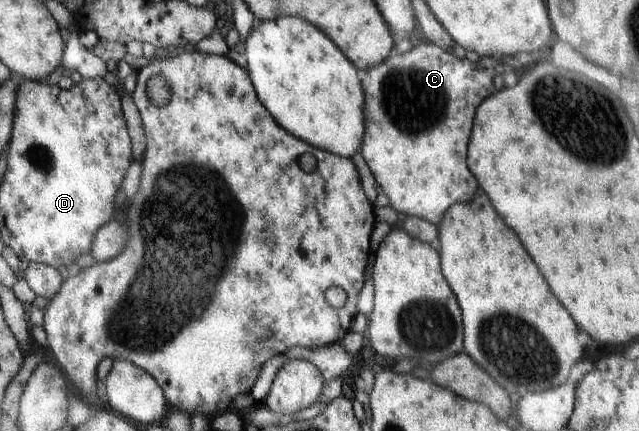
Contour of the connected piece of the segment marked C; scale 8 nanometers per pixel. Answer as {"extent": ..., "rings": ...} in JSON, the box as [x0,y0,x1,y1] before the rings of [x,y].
{"extent":[362,42,496,226],"rings":[[[415,42],[410,51],[402,54],[397,52],[391,53],[389,60],[384,61],[383,65],[376,65],[369,68],[365,79],[363,79],[363,89],[367,89],[367,141],[363,141],[362,154],[367,162],[369,171],[373,174],[377,184],[381,185],[384,194],[389,197],[390,205],[393,209],[408,216],[423,218],[434,226],[440,224],[443,213],[457,202],[469,202],[471,197],[475,195],[477,181],[471,175],[471,171],[467,169],[467,145],[469,145],[469,137],[471,137],[471,127],[473,127],[473,117],[475,117],[476,109],[480,103],[483,103],[487,97],[496,92],[493,85],[493,76],[496,75],[494,68],[475,67],[475,63],[467,57],[459,58],[455,55],[441,49],[438,45],[432,43]]]}

